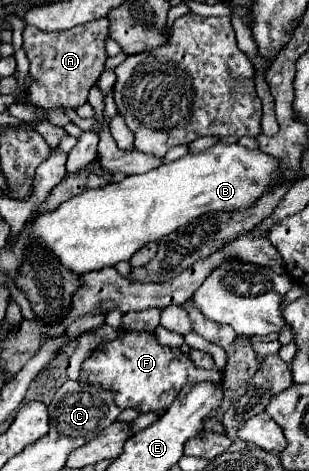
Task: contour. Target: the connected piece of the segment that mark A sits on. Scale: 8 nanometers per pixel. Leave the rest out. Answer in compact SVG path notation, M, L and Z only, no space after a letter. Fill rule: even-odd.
M99 18L63 32L43 32L33 26L23 30L23 48L29 58L29 74L35 78L33 86L27 90L29 104L45 108L49 122L55 126L69 124L65 108L77 108L87 102L91 86L97 84L103 74L105 60L105 38L109 36L109 20Z

